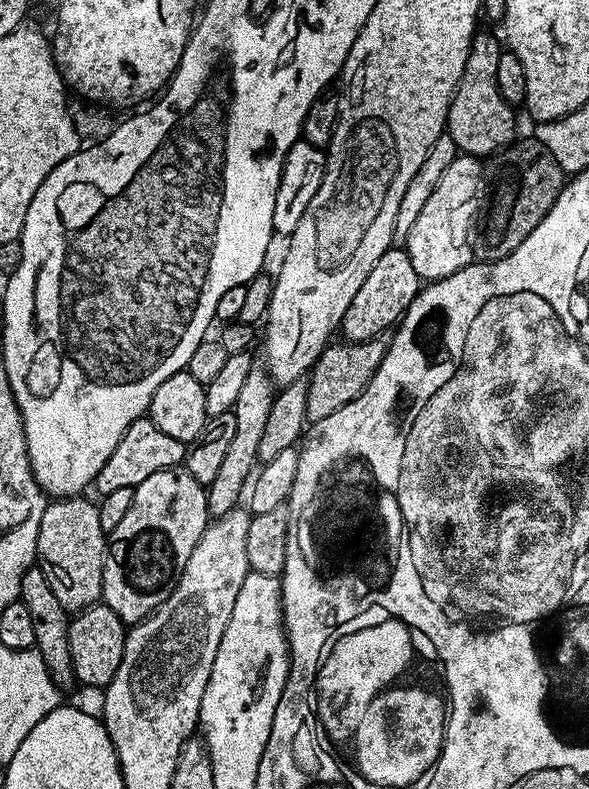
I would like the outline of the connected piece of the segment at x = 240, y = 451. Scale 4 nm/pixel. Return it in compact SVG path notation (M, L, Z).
M254 366L246 378L242 390L238 393L238 402L232 407L234 414L234 438L226 449L226 458L214 477L214 482L207 485L208 515L219 518L232 511L241 503L250 480L250 473L257 467L258 442L262 440L262 430L266 430L266 418L270 418L270 406L274 395L274 381L268 374L267 367Z

